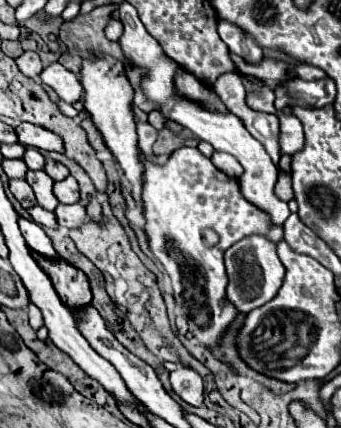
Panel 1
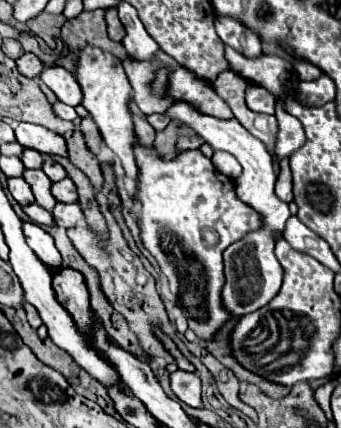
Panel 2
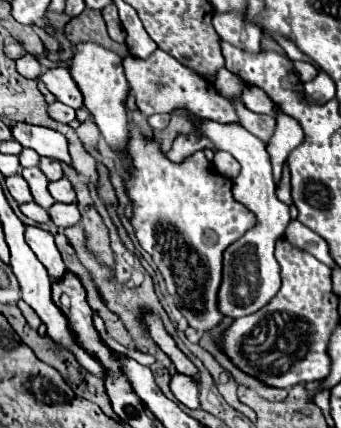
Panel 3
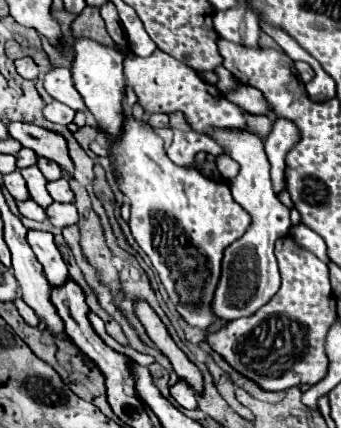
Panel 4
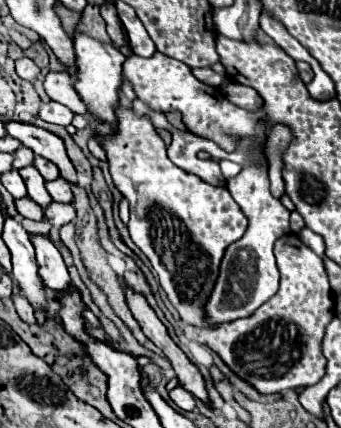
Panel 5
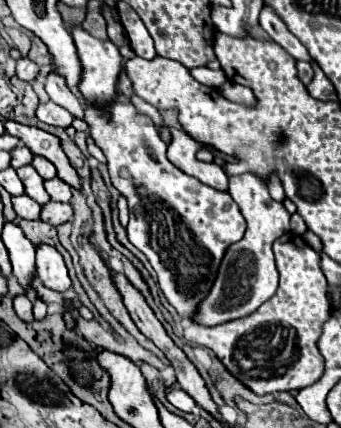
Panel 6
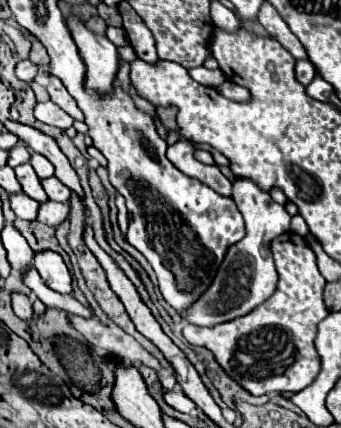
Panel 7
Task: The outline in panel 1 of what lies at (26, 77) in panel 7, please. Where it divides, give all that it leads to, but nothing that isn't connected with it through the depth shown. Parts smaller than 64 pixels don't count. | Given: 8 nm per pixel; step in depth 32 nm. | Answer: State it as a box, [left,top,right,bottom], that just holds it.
[16,52,44,78]

